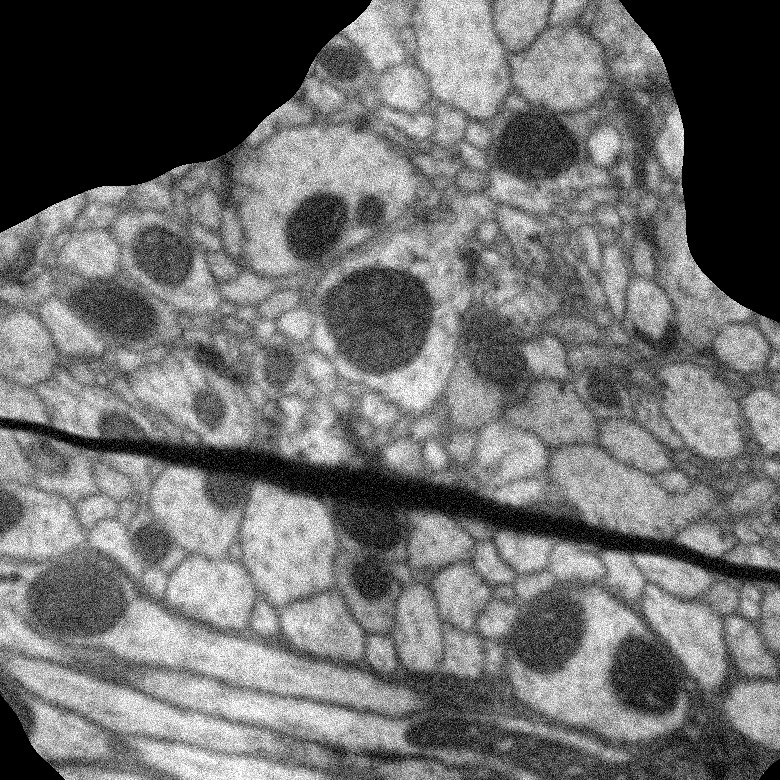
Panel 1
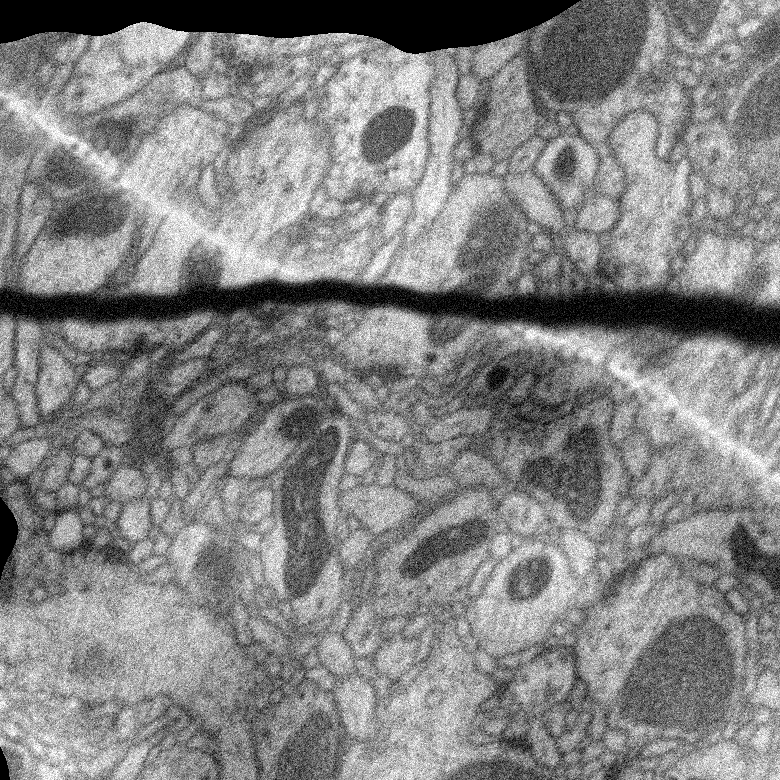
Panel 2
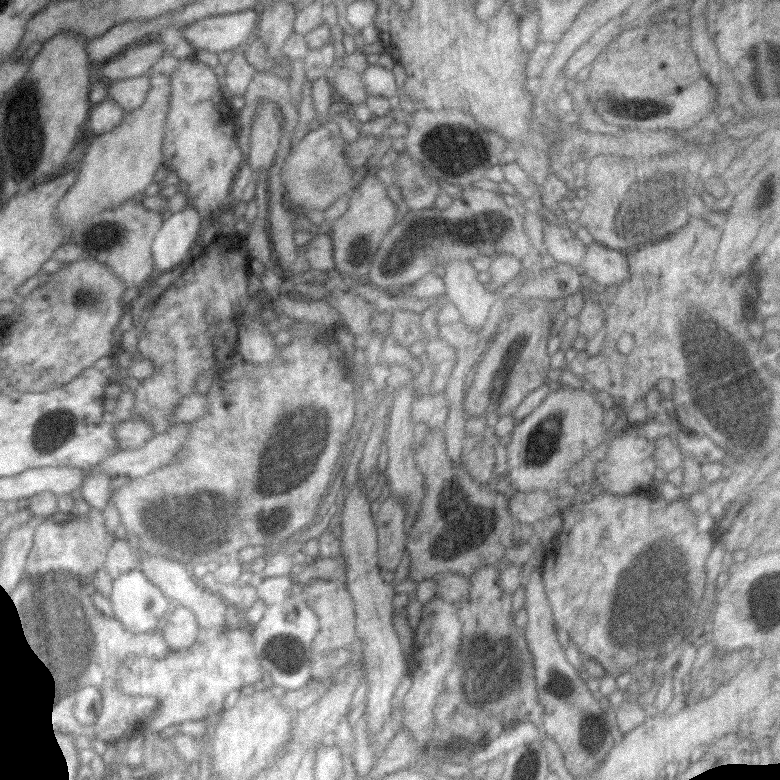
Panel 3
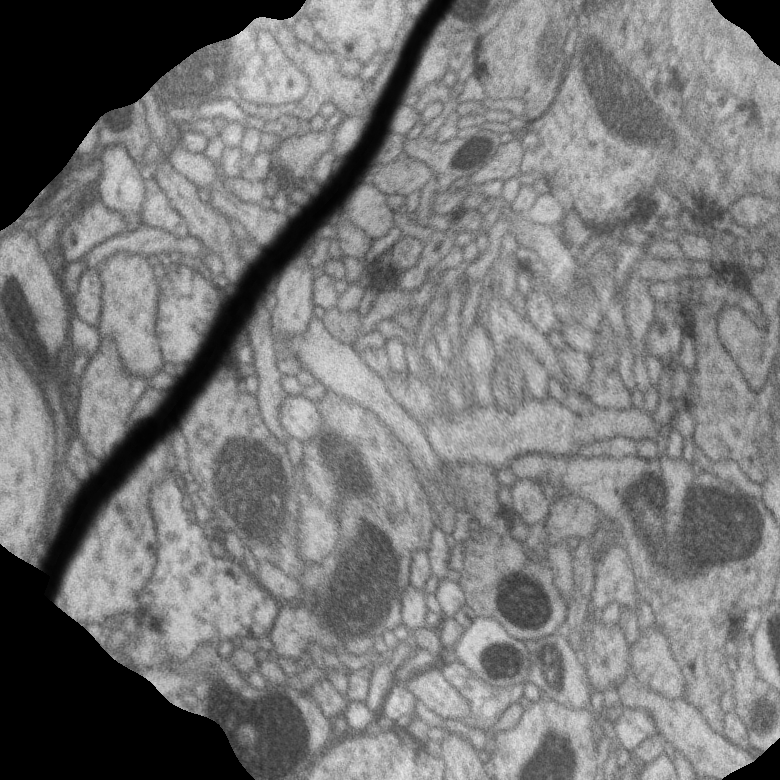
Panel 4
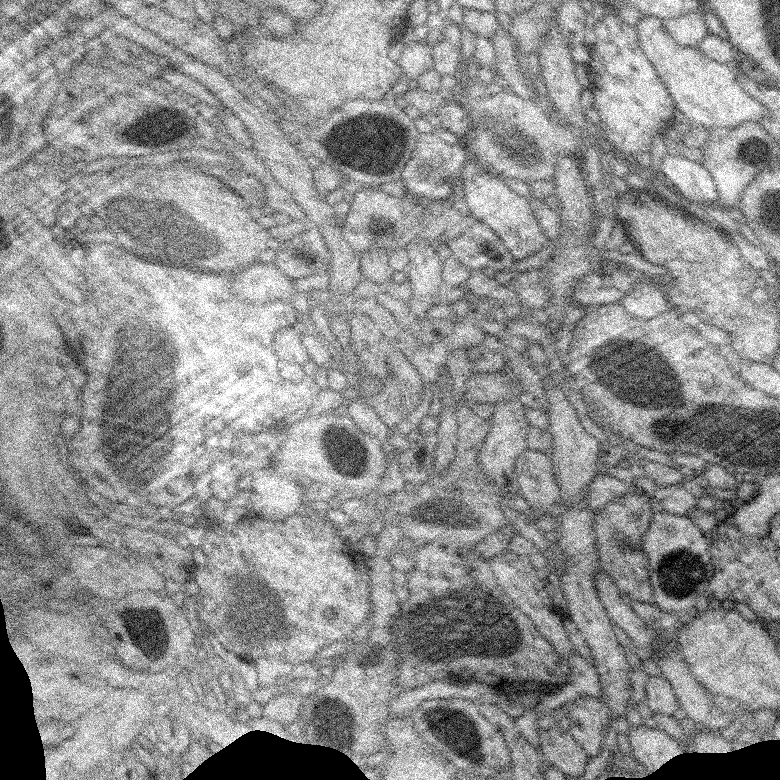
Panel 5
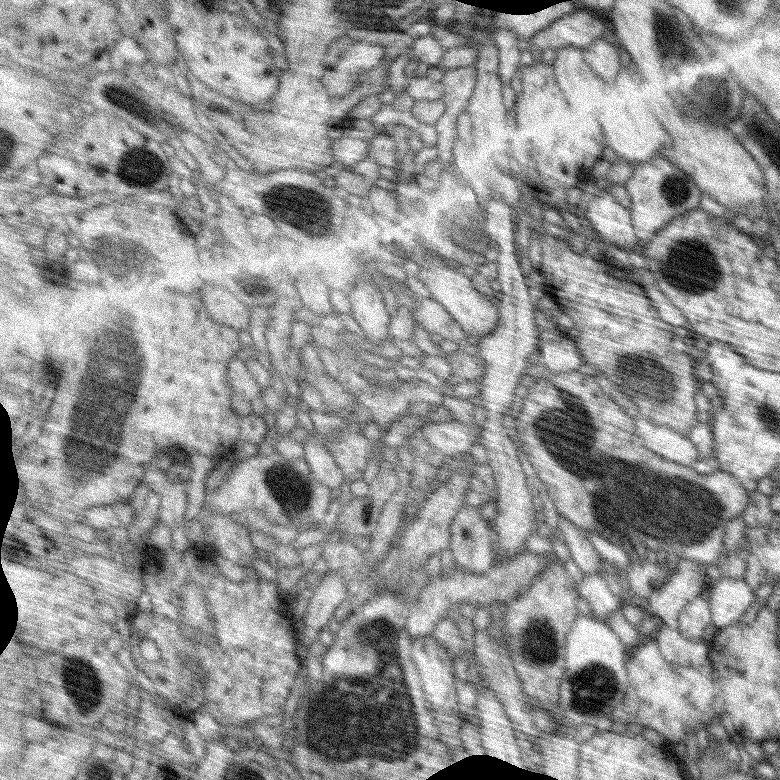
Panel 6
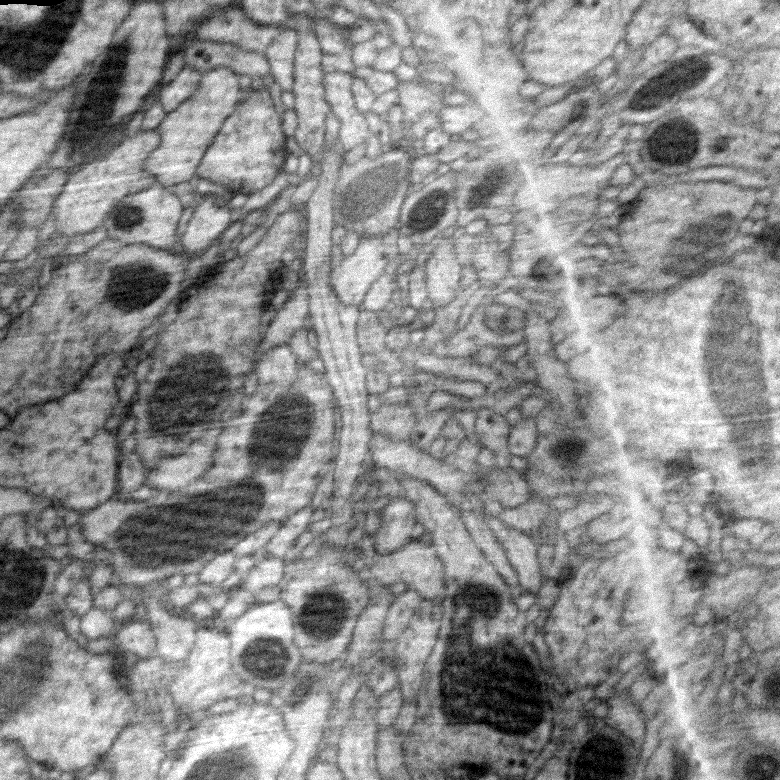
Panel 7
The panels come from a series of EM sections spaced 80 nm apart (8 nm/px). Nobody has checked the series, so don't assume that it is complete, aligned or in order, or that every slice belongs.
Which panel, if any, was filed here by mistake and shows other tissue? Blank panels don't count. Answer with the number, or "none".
1

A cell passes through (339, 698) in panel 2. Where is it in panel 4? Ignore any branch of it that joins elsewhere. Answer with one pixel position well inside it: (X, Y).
(501, 167)

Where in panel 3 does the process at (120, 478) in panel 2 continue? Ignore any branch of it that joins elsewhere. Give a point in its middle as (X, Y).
(348, 86)

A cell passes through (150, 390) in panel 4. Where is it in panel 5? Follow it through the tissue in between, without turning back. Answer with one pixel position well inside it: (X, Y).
(735, 156)

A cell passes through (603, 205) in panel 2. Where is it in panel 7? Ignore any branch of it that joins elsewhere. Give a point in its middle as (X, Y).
(135, 636)

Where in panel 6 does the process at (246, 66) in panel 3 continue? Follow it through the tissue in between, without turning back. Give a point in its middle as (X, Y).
(510, 54)

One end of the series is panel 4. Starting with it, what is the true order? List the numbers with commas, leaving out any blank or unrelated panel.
4, 7, 6, 5, 3, 2

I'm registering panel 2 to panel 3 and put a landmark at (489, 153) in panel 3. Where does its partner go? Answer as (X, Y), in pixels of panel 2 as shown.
(225, 608)

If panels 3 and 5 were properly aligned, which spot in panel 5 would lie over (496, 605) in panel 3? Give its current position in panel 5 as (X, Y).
(434, 579)

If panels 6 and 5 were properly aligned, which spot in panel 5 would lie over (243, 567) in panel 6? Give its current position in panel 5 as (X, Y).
(300, 520)

